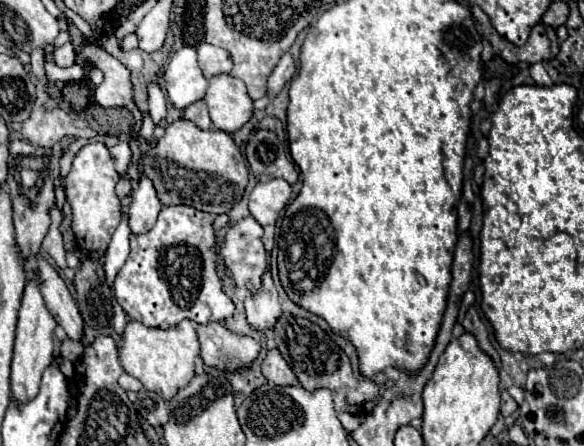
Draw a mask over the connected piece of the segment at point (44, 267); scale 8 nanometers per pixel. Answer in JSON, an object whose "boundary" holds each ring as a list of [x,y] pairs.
{"boundary":[[[39,255],[39,259],[35,259],[35,263],[23,263],[23,267],[27,273],[31,273],[31,271],[35,271],[35,267],[39,267],[39,273],[43,275],[43,297],[45,297],[45,303],[47,303],[51,315],[65,329],[69,339],[81,341],[83,339],[83,319],[79,315],[75,299],[71,297],[67,285],[59,277],[59,273],[41,255]]]}

